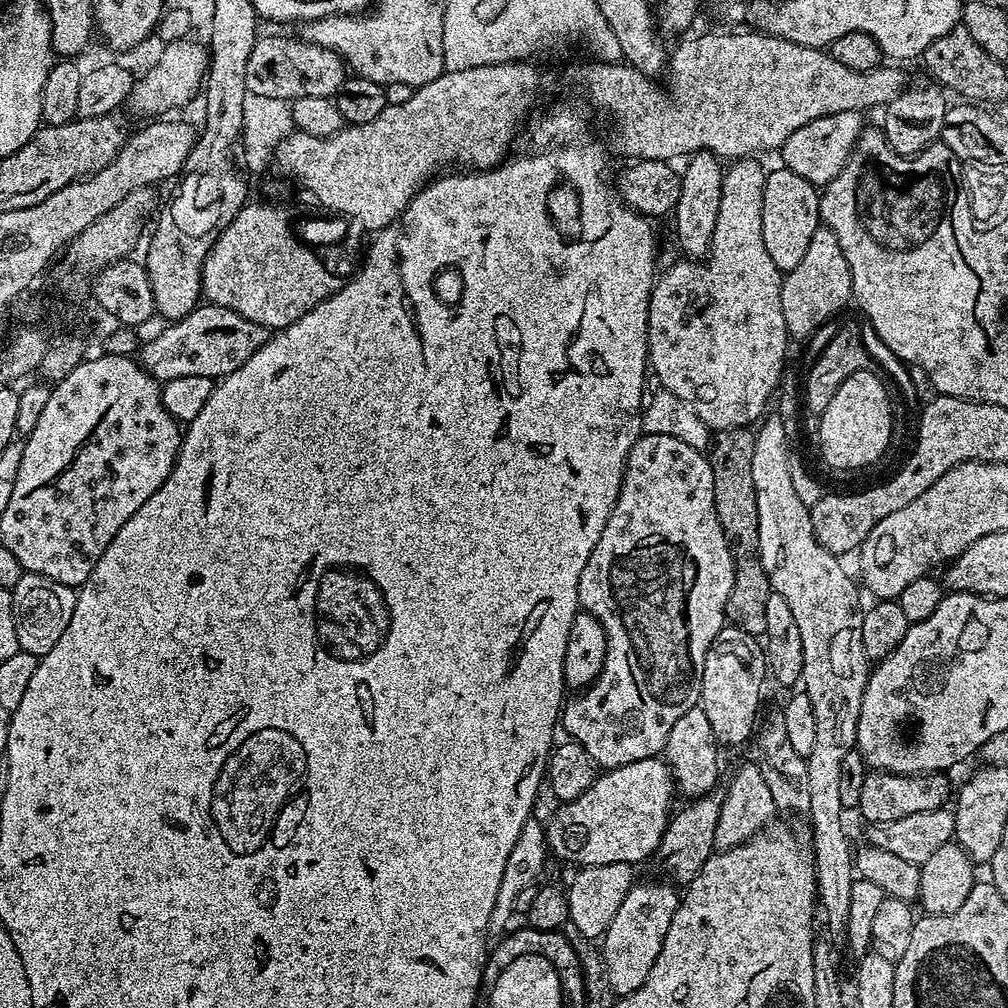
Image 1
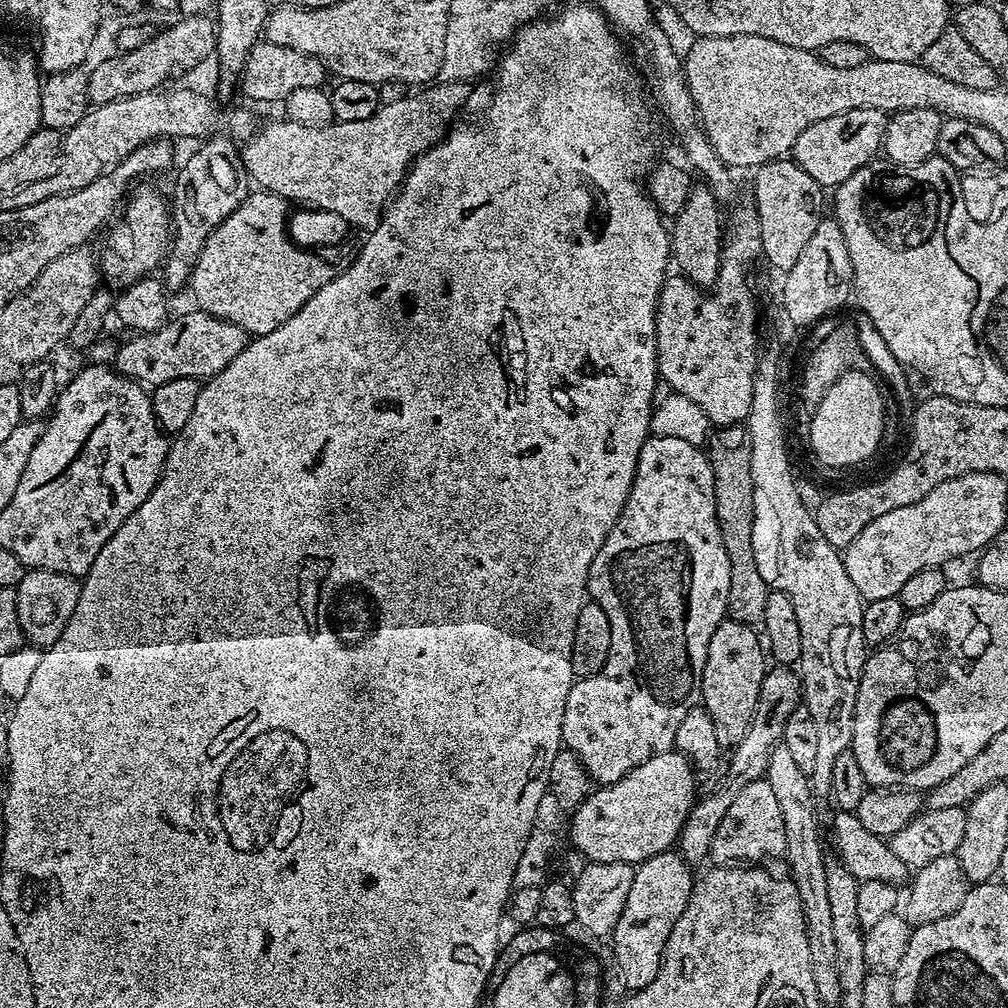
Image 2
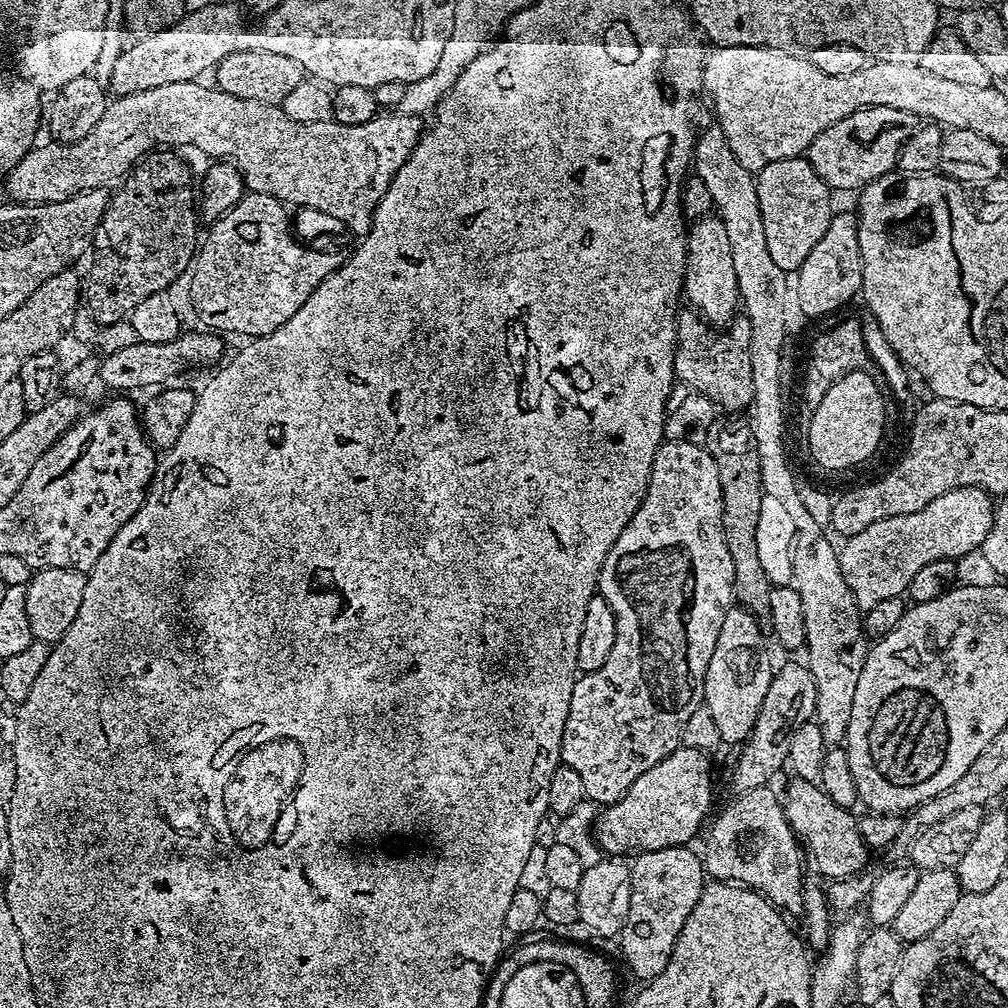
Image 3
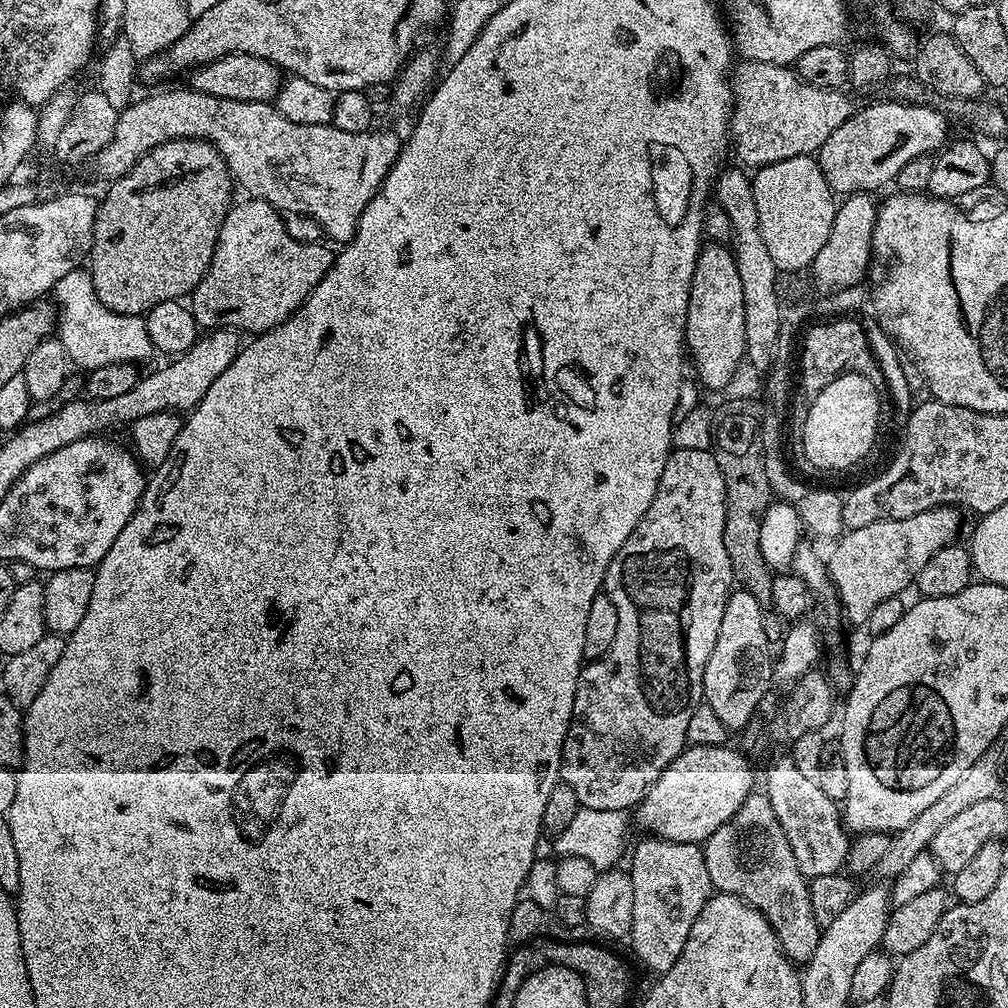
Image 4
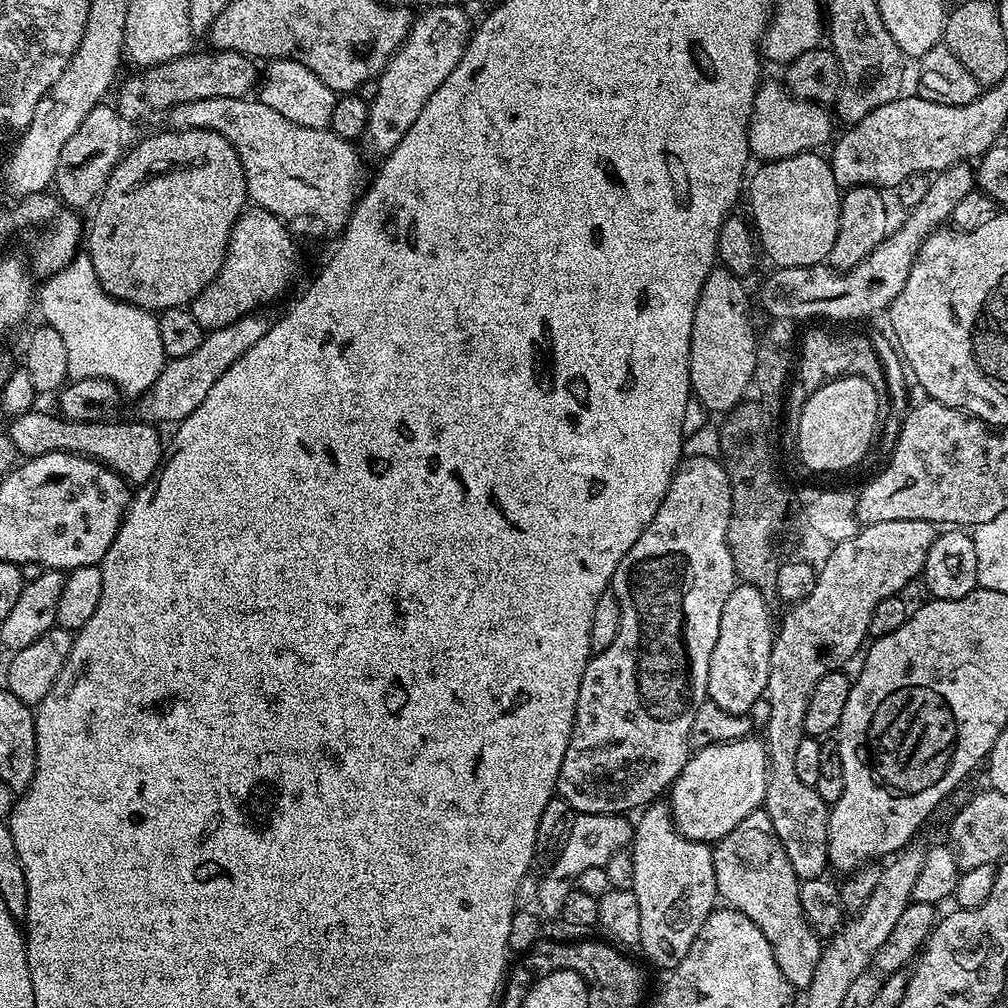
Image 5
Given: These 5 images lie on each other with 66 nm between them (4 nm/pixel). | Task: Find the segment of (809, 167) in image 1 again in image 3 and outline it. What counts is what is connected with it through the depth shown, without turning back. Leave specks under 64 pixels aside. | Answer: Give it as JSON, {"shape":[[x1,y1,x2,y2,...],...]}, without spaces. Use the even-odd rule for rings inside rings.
{"shape":[[890,106,863,108,842,118,842,122,834,122,834,126,826,126,826,130,810,142,806,159,814,174,818,174,829,189,837,193,848,192,851,188,859,190,896,168,902,146,912,137,913,131,914,118,902,110,890,110]]}

